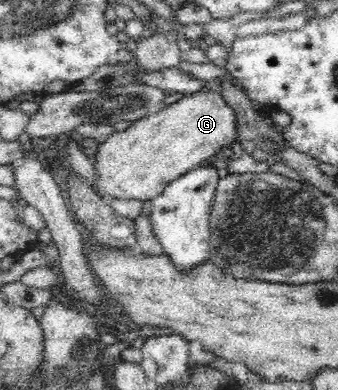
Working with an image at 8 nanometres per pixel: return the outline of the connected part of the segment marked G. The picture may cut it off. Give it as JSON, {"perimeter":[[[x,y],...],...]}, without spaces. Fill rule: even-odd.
{"perimeter":[[[199,90],[182,94],[176,102],[165,106],[153,115],[141,117],[124,131],[115,131],[111,137],[99,143],[95,160],[91,160],[97,173],[93,186],[101,197],[137,198],[147,206],[151,198],[160,194],[171,181],[185,175],[187,171],[210,162],[215,153],[225,145],[238,141],[238,117],[235,109],[227,104],[222,94],[214,90]]]}

